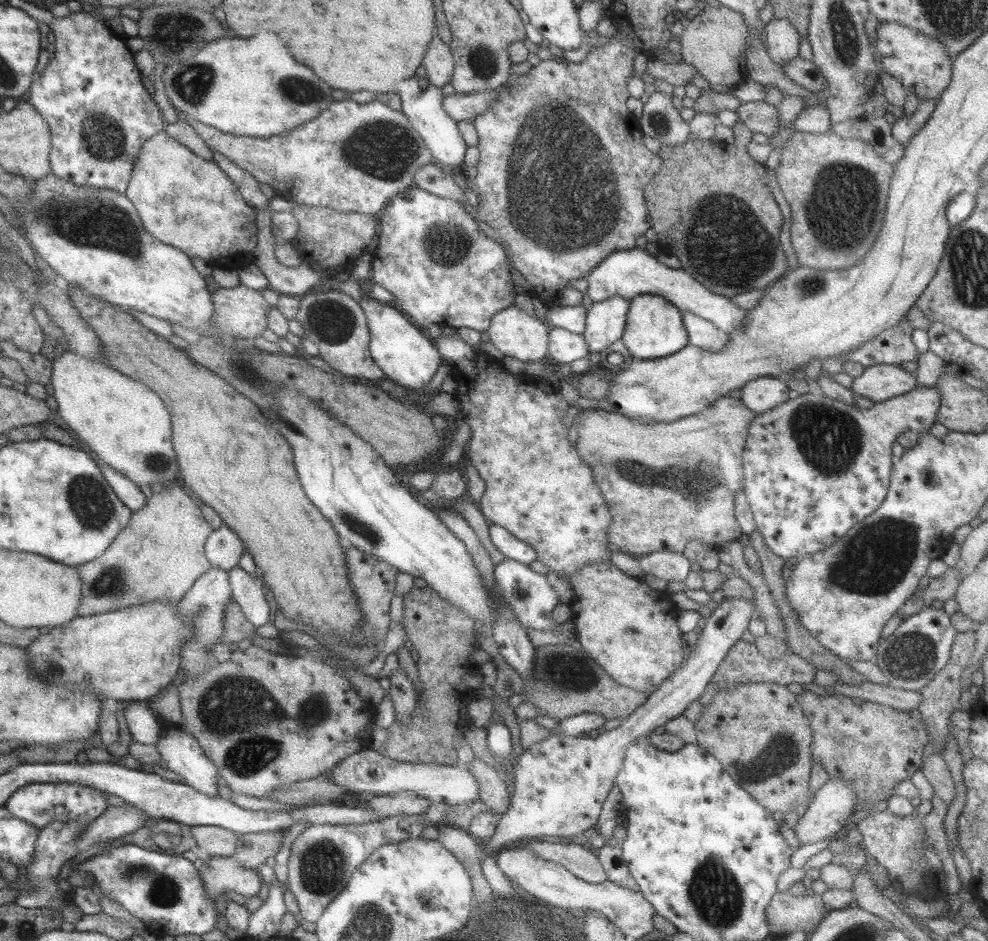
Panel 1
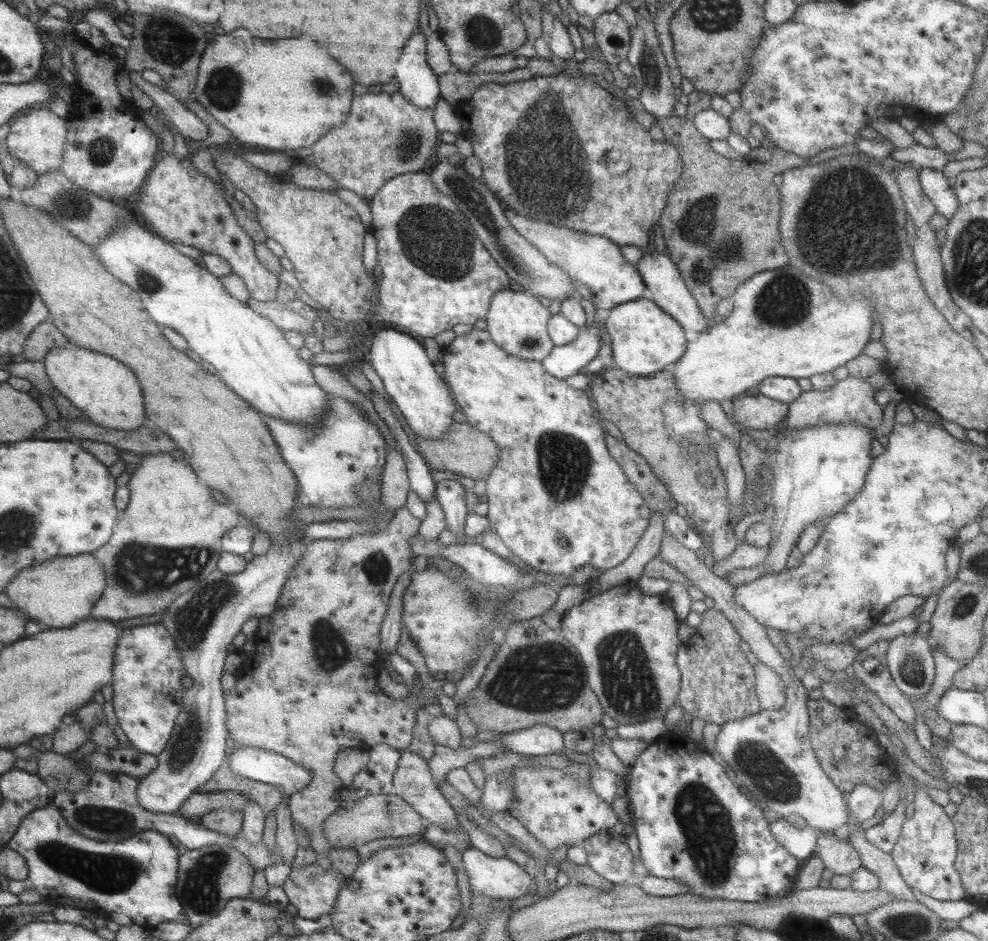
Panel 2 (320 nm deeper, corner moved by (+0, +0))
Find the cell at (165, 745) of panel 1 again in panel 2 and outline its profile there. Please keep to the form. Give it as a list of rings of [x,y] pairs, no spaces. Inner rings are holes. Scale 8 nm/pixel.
[[[161,620],[153,624],[121,629],[112,652],[111,678],[113,713],[117,724],[127,737],[130,747],[147,755],[161,754],[167,746],[175,720],[181,711],[182,694],[186,687],[181,681],[186,678],[179,654],[171,633],[162,625]]]

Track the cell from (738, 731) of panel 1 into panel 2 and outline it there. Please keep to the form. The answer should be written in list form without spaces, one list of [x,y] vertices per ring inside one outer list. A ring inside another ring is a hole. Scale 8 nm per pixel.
[[[753,664],[755,692],[762,710],[779,710],[786,701],[786,688],[781,677],[768,666]]]

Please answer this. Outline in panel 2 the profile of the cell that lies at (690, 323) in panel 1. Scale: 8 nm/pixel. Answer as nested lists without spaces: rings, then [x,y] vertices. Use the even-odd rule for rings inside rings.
[[[643,251],[643,256],[639,258],[639,261],[634,266],[637,269],[637,273],[641,275],[641,281],[643,281],[647,290],[651,293],[651,301],[657,307],[660,307],[670,318],[676,320],[683,330],[694,330],[698,333],[706,330],[705,317],[701,315],[697,303],[695,303],[695,300],[691,297],[691,294],[683,283],[679,270],[666,256],[665,252]]]

